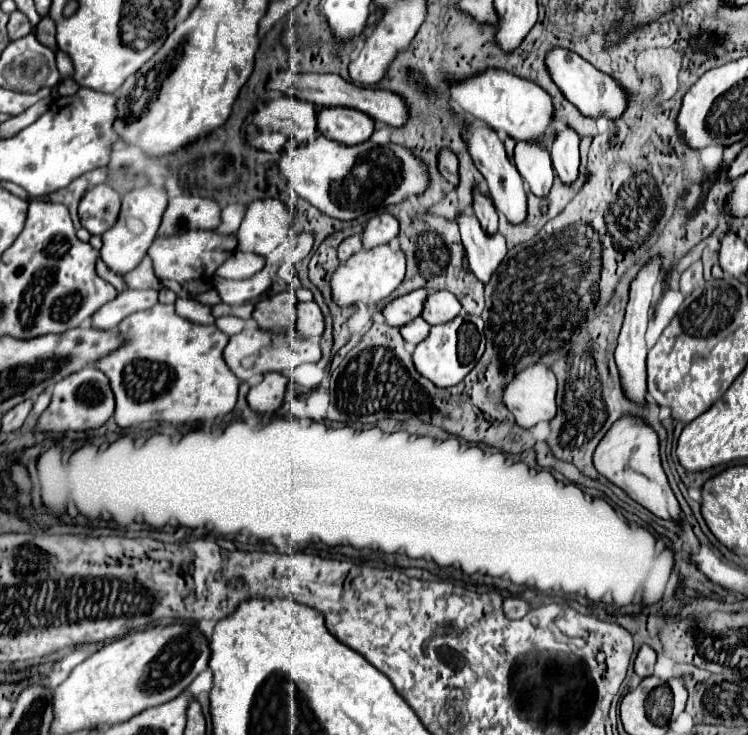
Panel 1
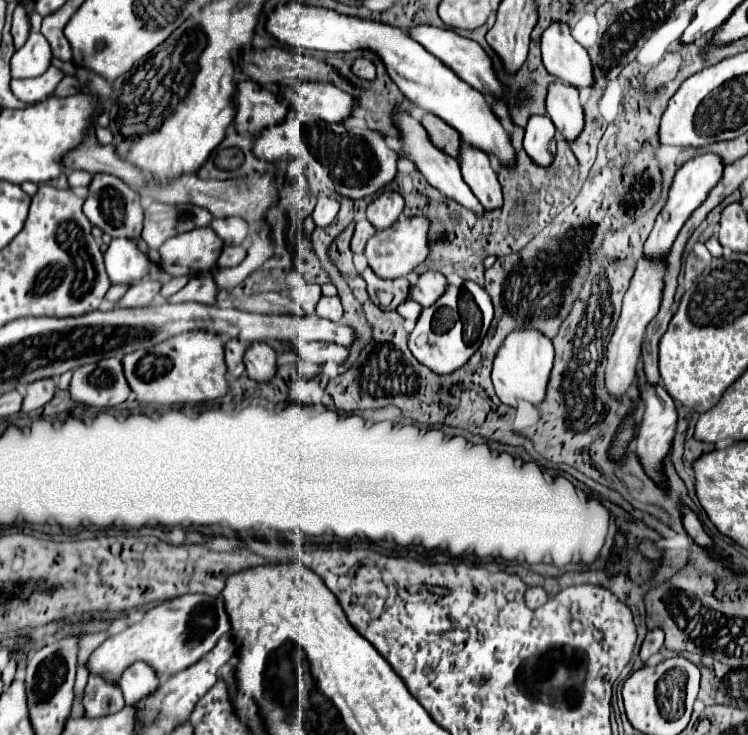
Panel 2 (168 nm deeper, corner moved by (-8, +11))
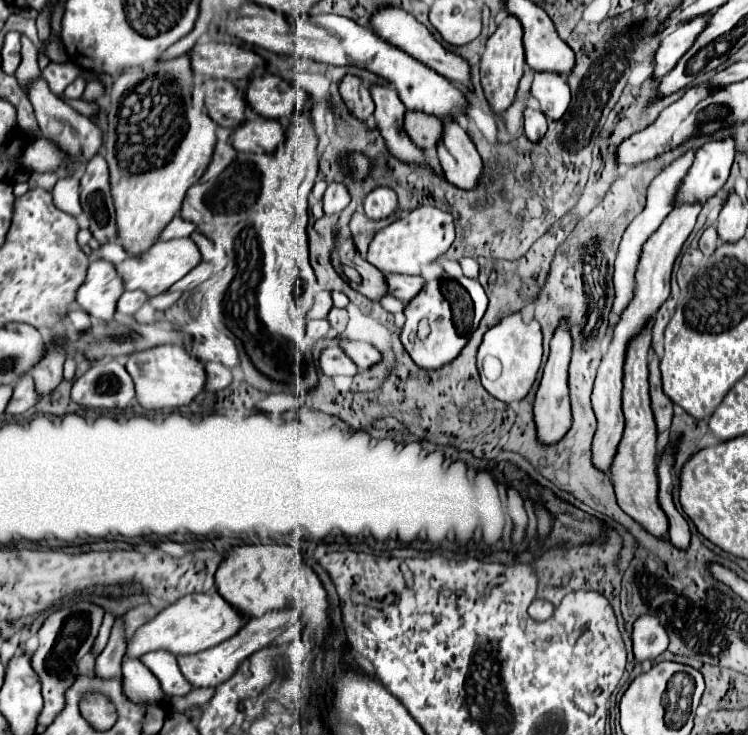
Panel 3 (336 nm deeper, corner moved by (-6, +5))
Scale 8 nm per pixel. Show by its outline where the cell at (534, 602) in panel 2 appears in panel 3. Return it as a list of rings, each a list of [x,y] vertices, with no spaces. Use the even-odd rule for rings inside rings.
[[[535,599],[529,607],[529,615],[535,619],[535,621],[545,621],[553,615],[553,605],[549,601],[543,601],[543,599]]]

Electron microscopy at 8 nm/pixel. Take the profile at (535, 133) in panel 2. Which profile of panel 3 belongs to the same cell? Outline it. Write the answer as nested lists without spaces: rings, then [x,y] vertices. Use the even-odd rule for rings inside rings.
[[[525,109],[525,135],[531,141],[539,141],[547,131],[547,119],[541,111]]]

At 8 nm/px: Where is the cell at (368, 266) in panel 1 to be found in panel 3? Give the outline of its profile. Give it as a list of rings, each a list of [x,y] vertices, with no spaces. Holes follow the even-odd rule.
[[[421,205],[411,209],[407,217],[393,221],[391,225],[383,227],[369,245],[367,261],[375,265],[381,273],[405,273],[405,275],[419,275],[421,267],[433,263],[441,257],[455,239],[453,217],[437,207]]]

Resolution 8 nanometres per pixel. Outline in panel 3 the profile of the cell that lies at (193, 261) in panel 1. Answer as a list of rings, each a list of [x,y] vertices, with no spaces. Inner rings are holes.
[[[189,237],[187,239],[171,239],[171,241],[157,243],[155,247],[151,247],[147,253],[143,253],[137,259],[125,259],[125,261],[117,263],[117,269],[119,269],[117,275],[121,275],[125,291],[141,289],[149,297],[153,297],[153,295],[167,291],[173,283],[177,283],[181,277],[185,277],[199,263],[201,263],[201,253]]]

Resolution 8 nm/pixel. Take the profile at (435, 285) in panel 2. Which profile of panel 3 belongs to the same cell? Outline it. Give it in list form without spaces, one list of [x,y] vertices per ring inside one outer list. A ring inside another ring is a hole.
[[[385,275],[385,281],[389,283],[389,295],[397,297],[403,303],[409,303],[421,287],[423,287],[423,277],[411,277],[411,275]]]

